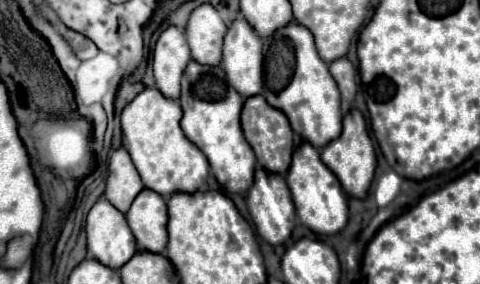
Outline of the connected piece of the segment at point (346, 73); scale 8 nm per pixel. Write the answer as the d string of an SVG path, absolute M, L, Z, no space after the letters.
M341 57L333 63L329 63L329 71L341 91L341 109L343 109L343 113L347 113L351 109L351 103L357 93L357 71L347 57Z

